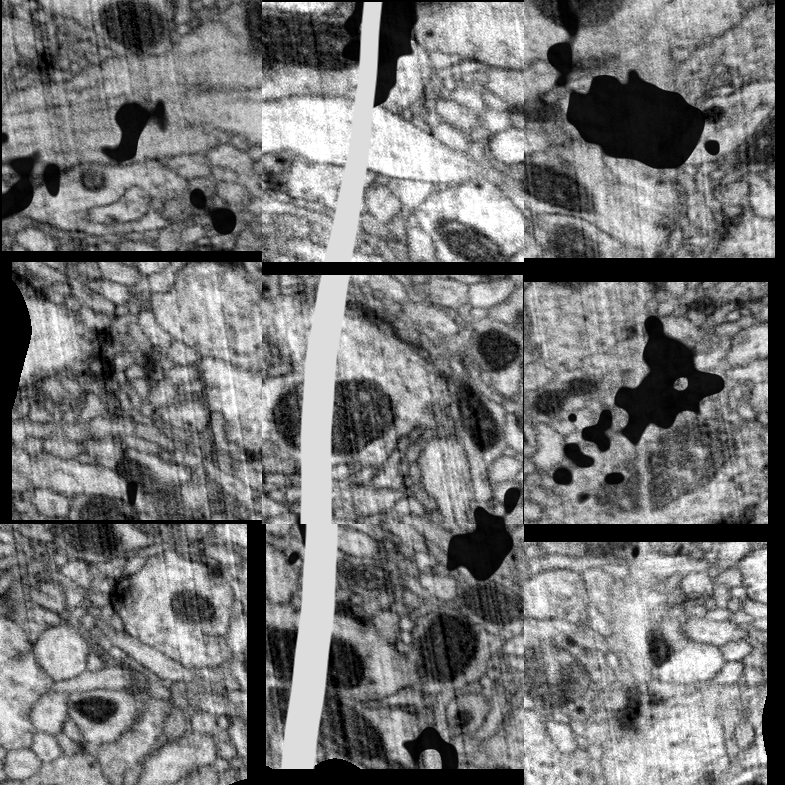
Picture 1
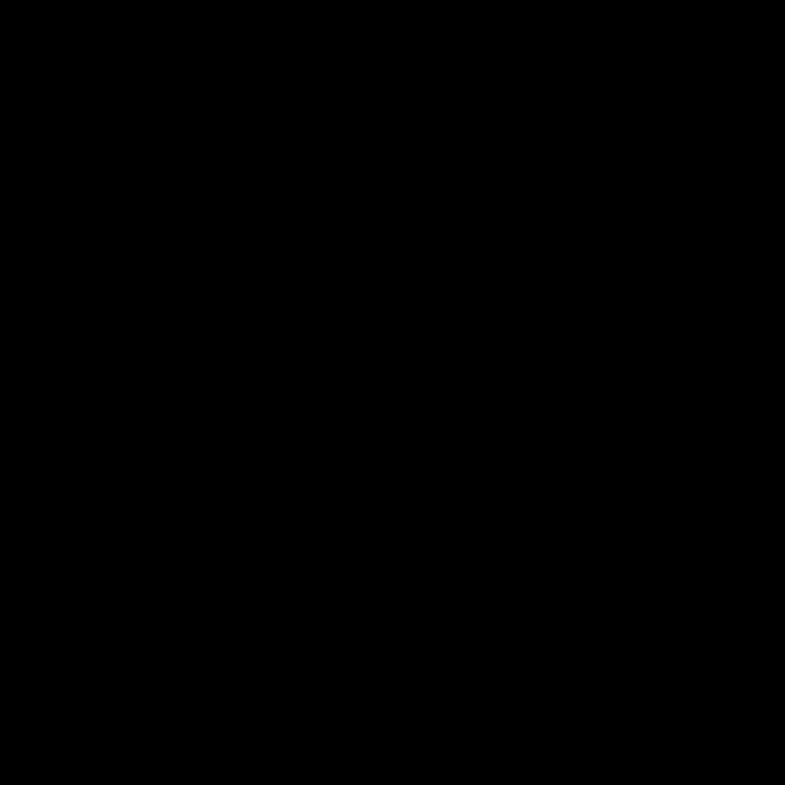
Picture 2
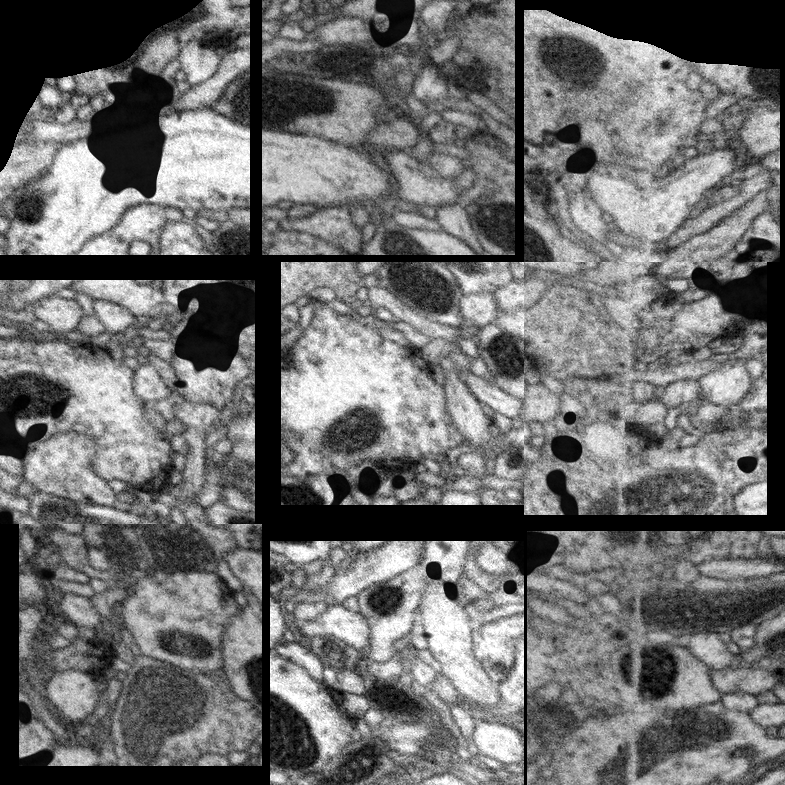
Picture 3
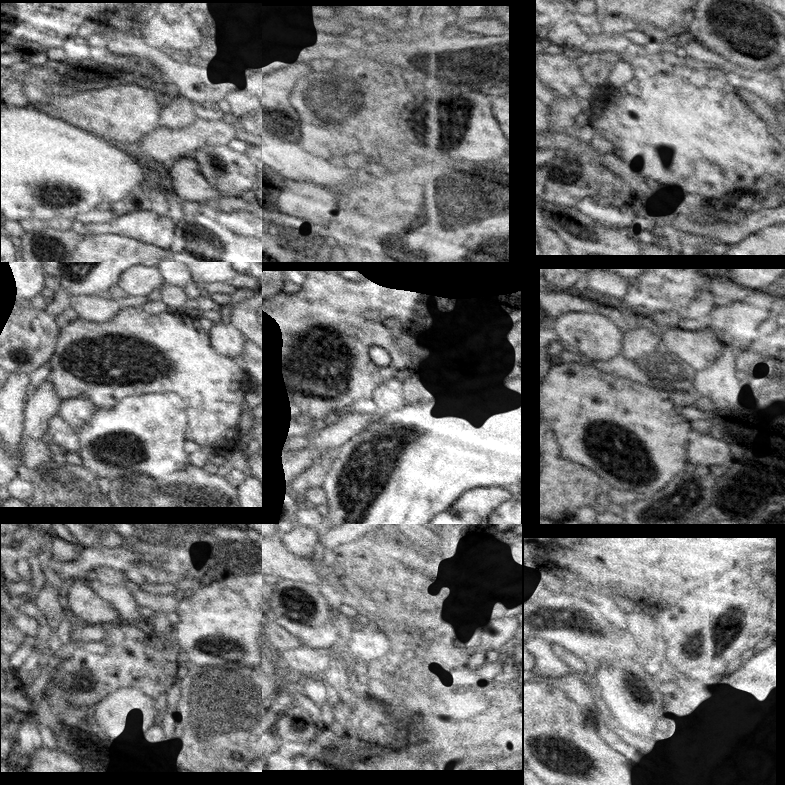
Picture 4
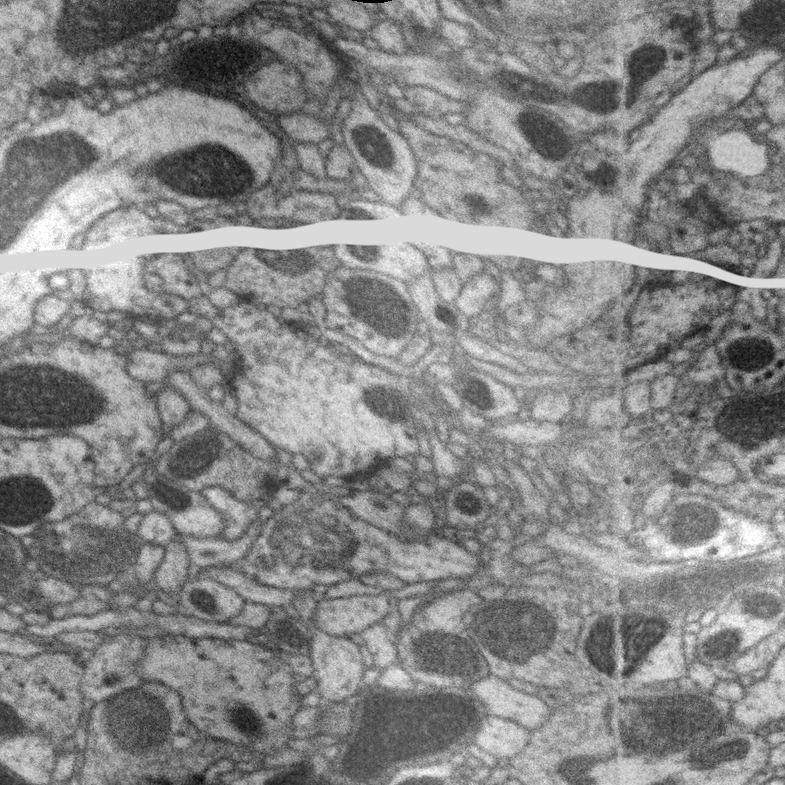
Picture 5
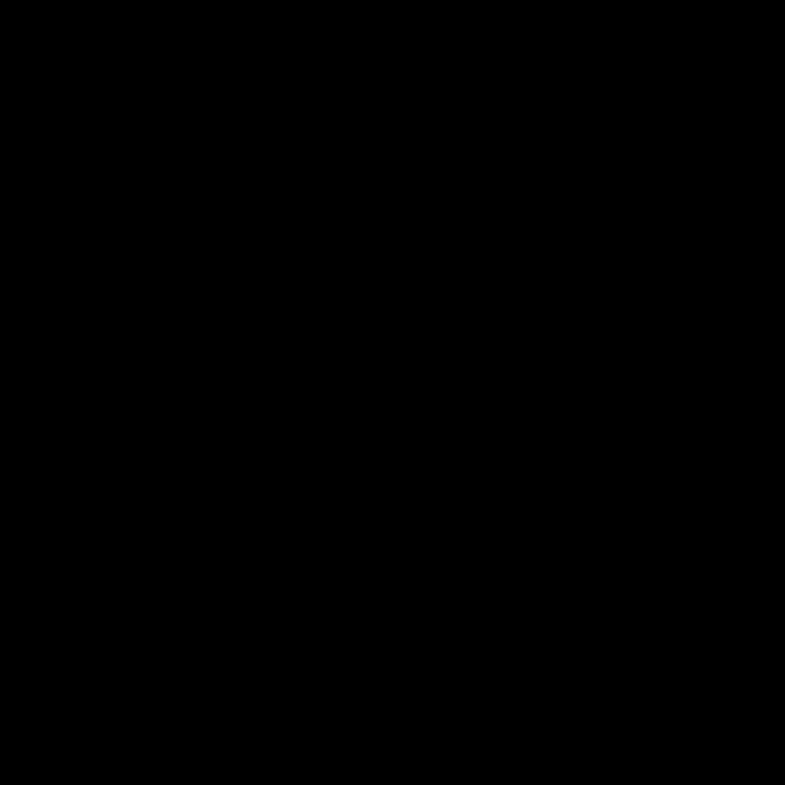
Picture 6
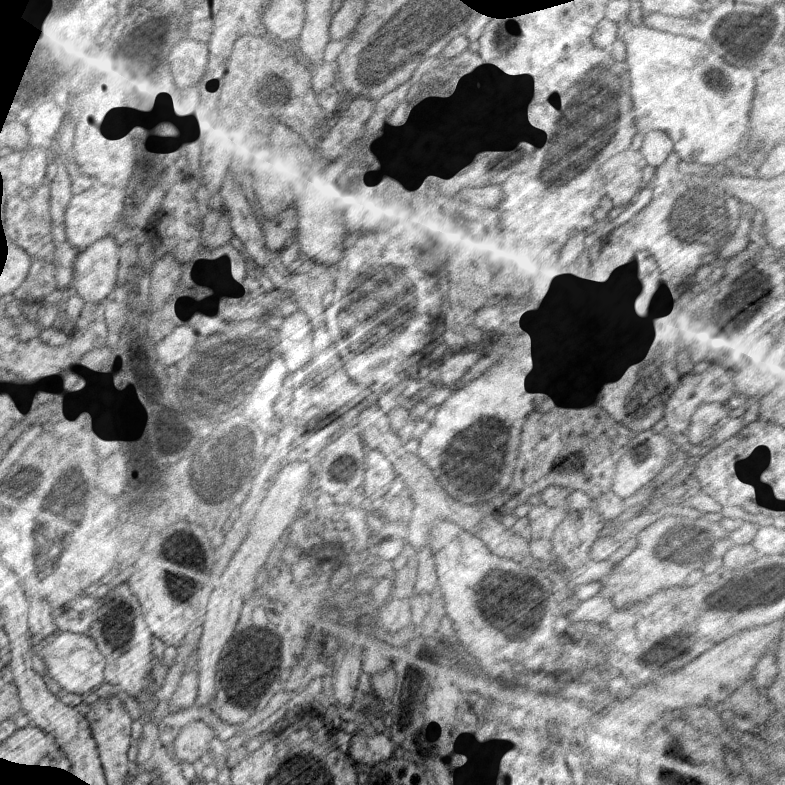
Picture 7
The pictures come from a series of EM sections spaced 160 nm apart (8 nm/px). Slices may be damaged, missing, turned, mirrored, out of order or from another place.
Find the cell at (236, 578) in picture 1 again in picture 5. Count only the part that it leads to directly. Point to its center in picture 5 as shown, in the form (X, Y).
(206, 600)

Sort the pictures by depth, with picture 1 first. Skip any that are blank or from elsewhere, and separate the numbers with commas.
1, 3, 4, 5, 7

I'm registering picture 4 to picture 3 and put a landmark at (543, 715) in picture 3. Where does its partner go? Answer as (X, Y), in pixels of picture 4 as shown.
(342, 178)

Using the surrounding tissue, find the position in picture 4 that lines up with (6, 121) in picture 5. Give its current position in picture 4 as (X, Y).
(359, 400)

